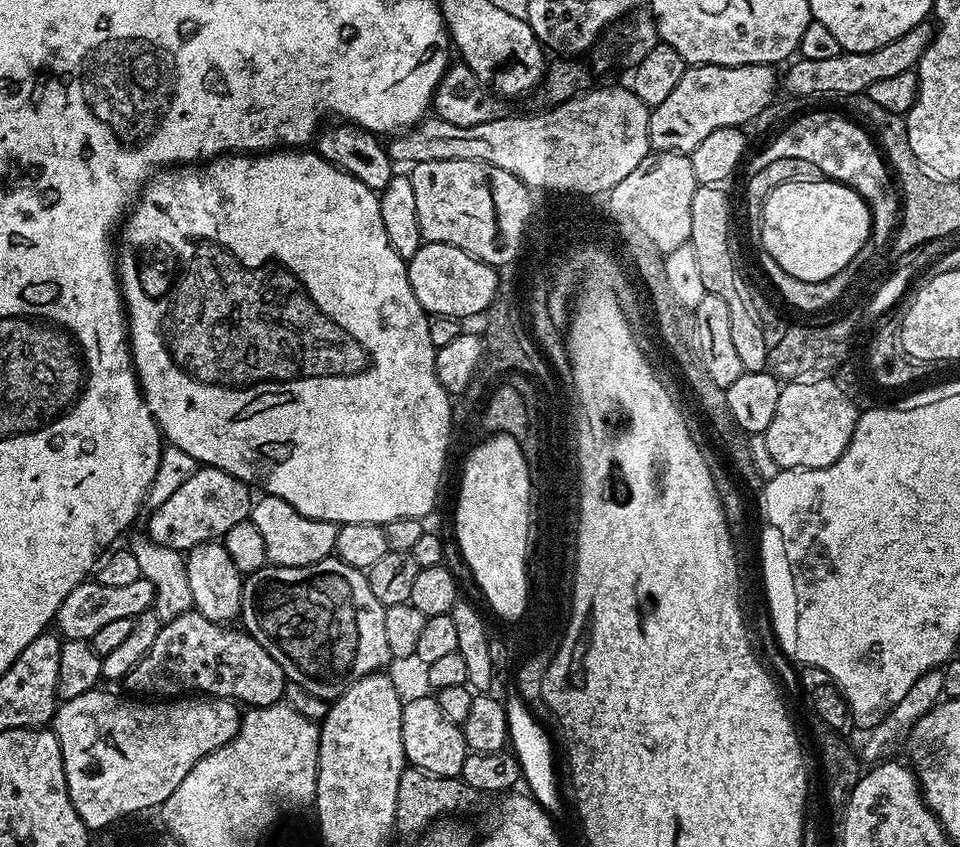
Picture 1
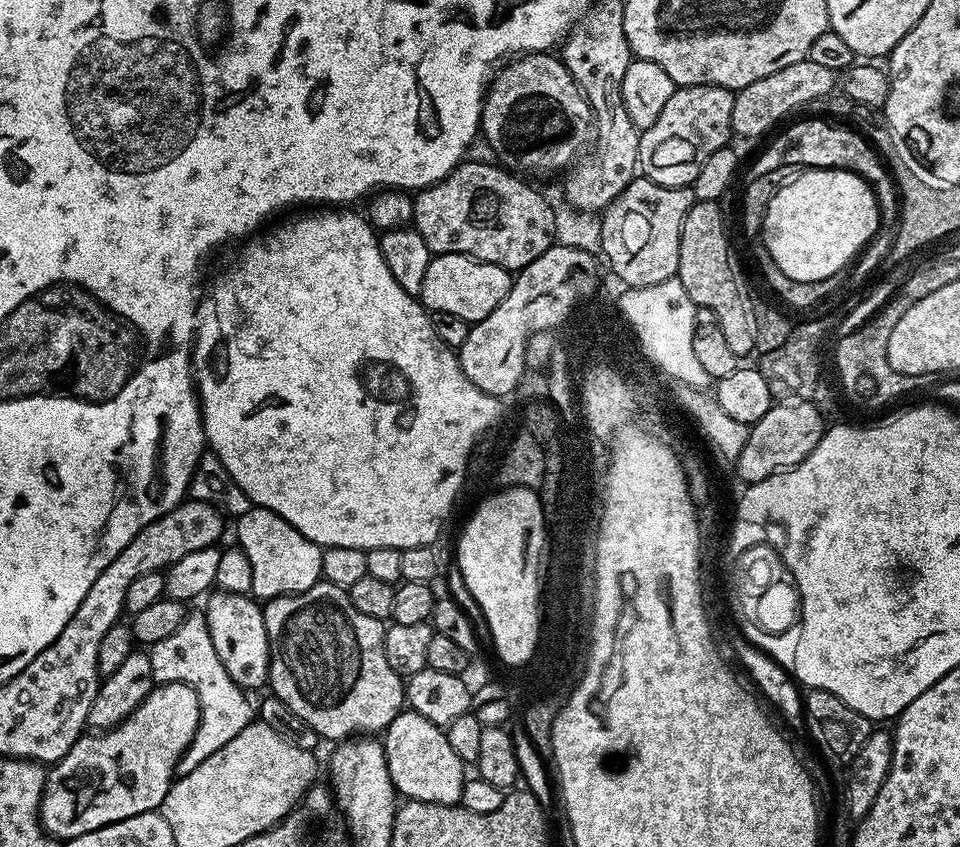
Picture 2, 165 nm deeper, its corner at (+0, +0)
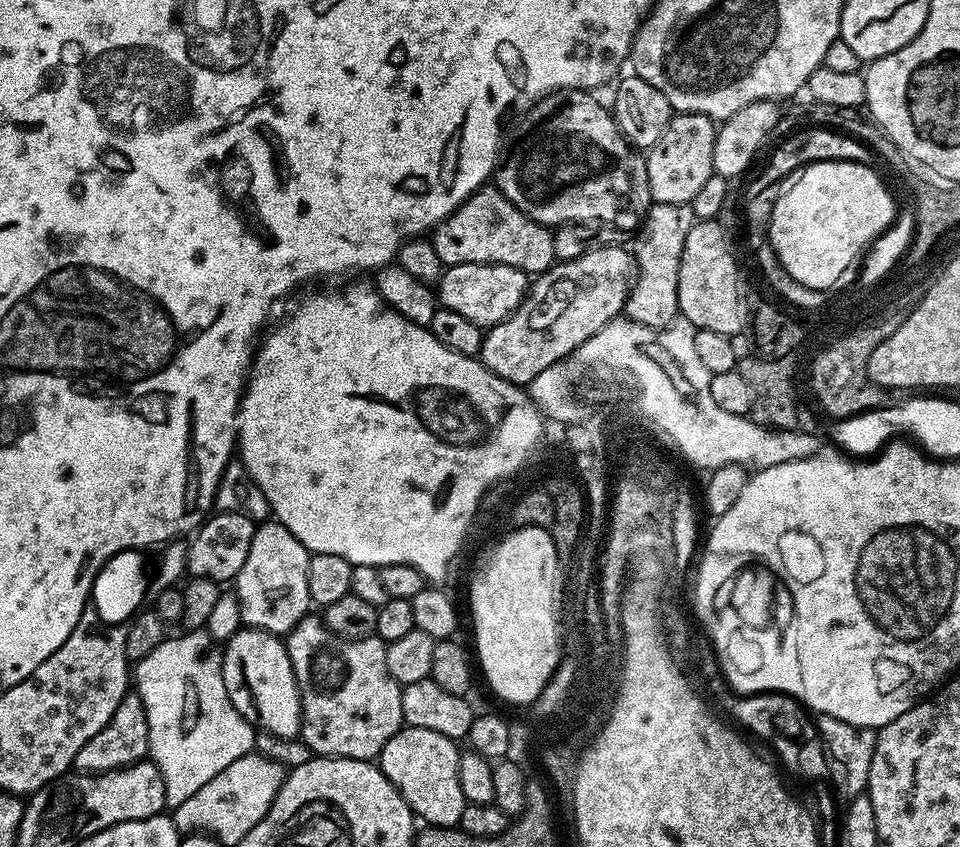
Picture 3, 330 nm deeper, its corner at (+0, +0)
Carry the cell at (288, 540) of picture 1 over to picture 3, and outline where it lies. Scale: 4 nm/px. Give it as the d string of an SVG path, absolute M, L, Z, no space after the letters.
M260 522L255 525L253 541L246 562L234 579L234 595L240 603L240 619L249 628L273 632L283 637L302 617L309 615L312 599L306 583L309 551L286 526L279 522Z

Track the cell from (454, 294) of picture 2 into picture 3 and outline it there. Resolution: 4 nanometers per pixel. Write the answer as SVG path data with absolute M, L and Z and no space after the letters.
M450 264L445 267L440 275L438 285L438 300L441 305L458 314L470 318L482 330L493 328L498 322L502 322L524 300L524 293L530 287L529 273L518 270L514 266L502 266L501 264Z

